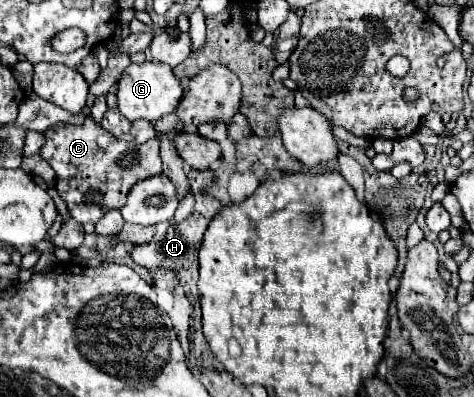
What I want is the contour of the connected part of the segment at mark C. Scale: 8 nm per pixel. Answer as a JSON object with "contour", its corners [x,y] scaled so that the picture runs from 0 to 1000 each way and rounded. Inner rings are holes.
{"contour":[[[184,292],[171,317],[124,307],[124,317],[108,317],[108,327],[95,327],[91,348],[95,363],[86,368],[82,388],[116,428],[116,474],[137,504],[146,544],[167,564],[205,559],[226,529],[255,524],[264,514],[268,479],[285,458],[340,433],[340,423],[331,418],[340,403],[323,393],[323,383],[331,383],[331,353],[310,368],[289,358],[259,358],[217,327],[192,292]]]}

